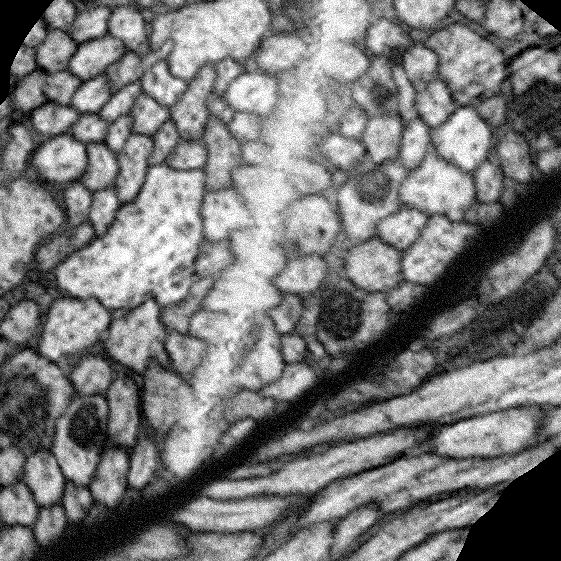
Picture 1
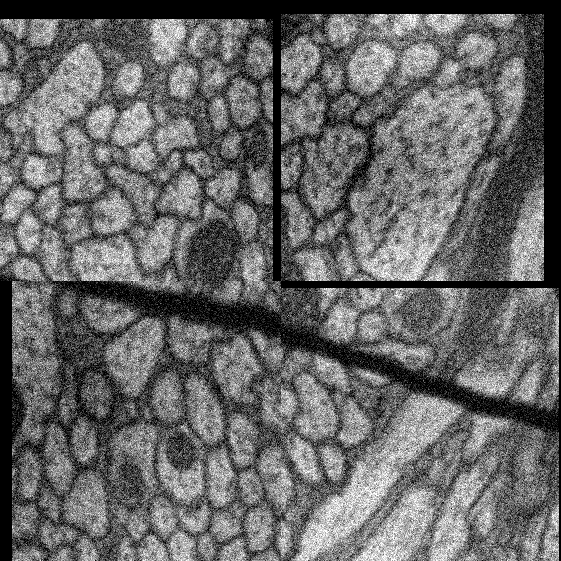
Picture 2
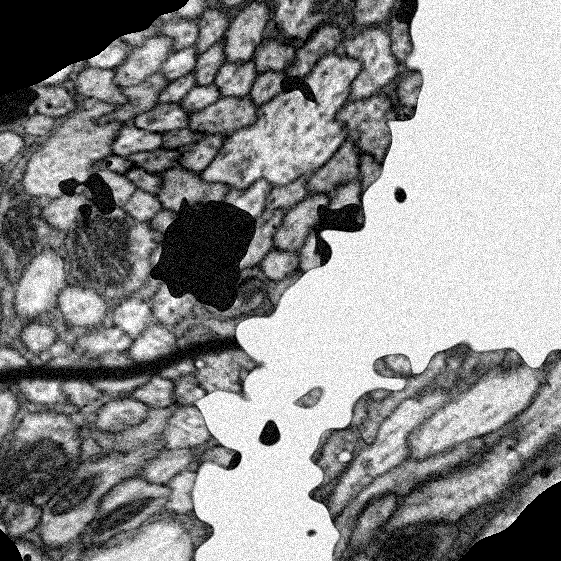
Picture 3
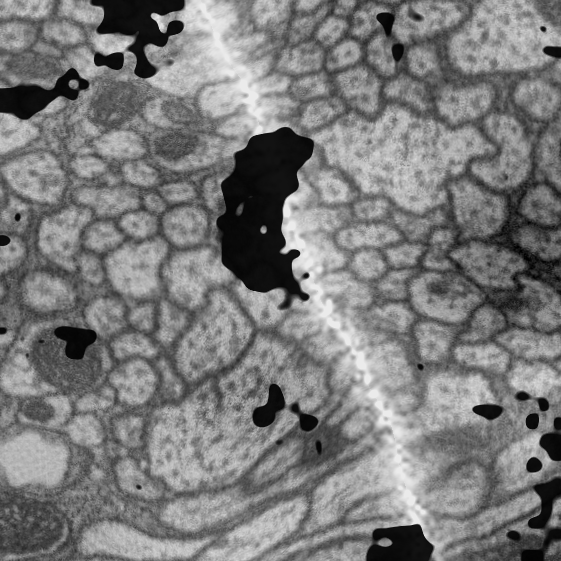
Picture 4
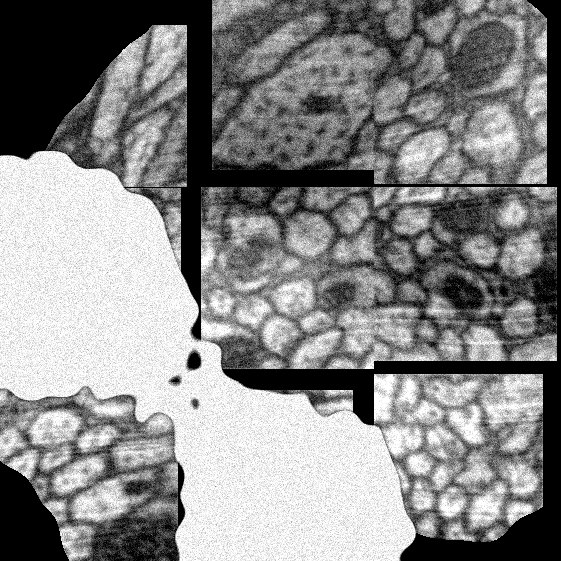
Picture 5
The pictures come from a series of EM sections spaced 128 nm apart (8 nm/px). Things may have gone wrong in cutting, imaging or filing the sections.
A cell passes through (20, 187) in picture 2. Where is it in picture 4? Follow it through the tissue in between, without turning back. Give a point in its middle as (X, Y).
(330, 31)

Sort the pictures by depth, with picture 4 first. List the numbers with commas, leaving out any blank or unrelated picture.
4, 3, 5, 1, 2

